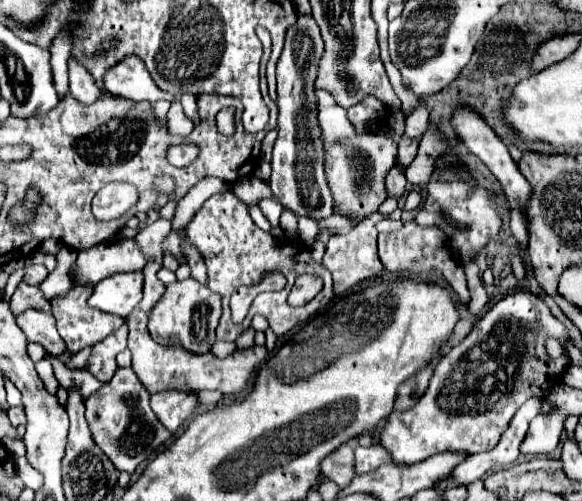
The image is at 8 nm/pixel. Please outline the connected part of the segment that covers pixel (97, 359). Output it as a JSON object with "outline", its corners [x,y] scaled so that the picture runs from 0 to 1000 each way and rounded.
{"outline":[[[211,643],[211,651],[204,659],[198,659],[180,679],[174,679],[160,691],[160,707],[156,707],[146,739],[153,739],[167,758],[180,758],[180,762],[191,758],[201,739],[199,711],[208,699],[218,695],[218,681],[218,643]]]}

